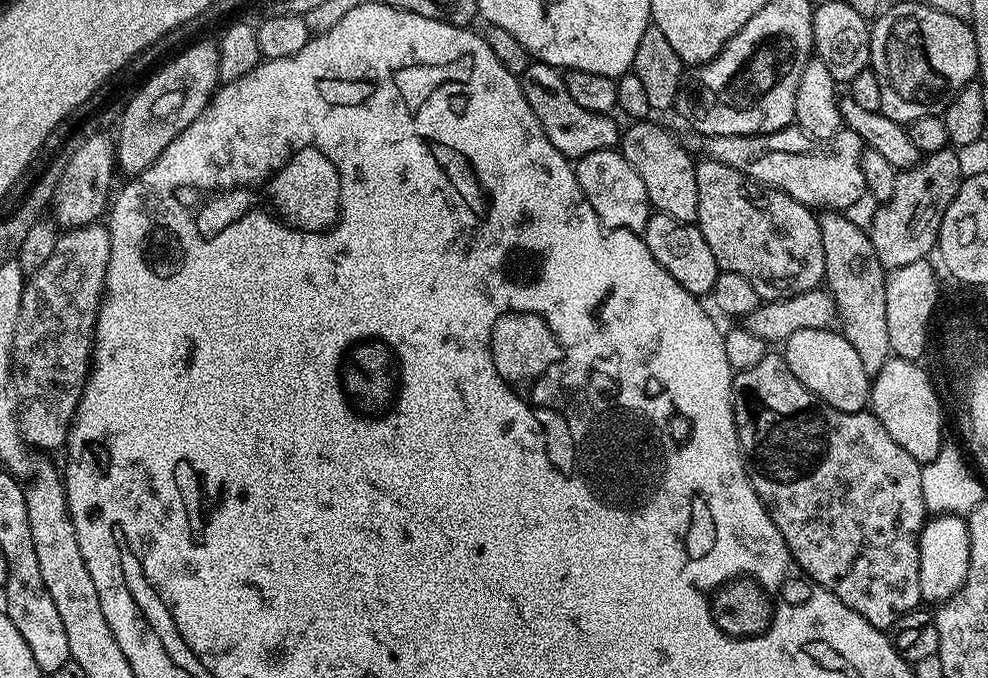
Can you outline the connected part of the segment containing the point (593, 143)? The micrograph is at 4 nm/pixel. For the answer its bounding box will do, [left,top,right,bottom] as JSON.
[518,62,621,158]

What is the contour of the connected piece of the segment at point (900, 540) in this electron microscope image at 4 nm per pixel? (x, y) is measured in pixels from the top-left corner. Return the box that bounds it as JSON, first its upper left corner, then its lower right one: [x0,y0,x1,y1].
[732,354,926,630]

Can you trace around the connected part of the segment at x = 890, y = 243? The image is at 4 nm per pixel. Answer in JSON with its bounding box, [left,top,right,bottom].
[870,147,962,269]

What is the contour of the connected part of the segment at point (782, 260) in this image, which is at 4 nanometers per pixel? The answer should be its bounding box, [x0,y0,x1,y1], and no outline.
[696,159,825,301]

